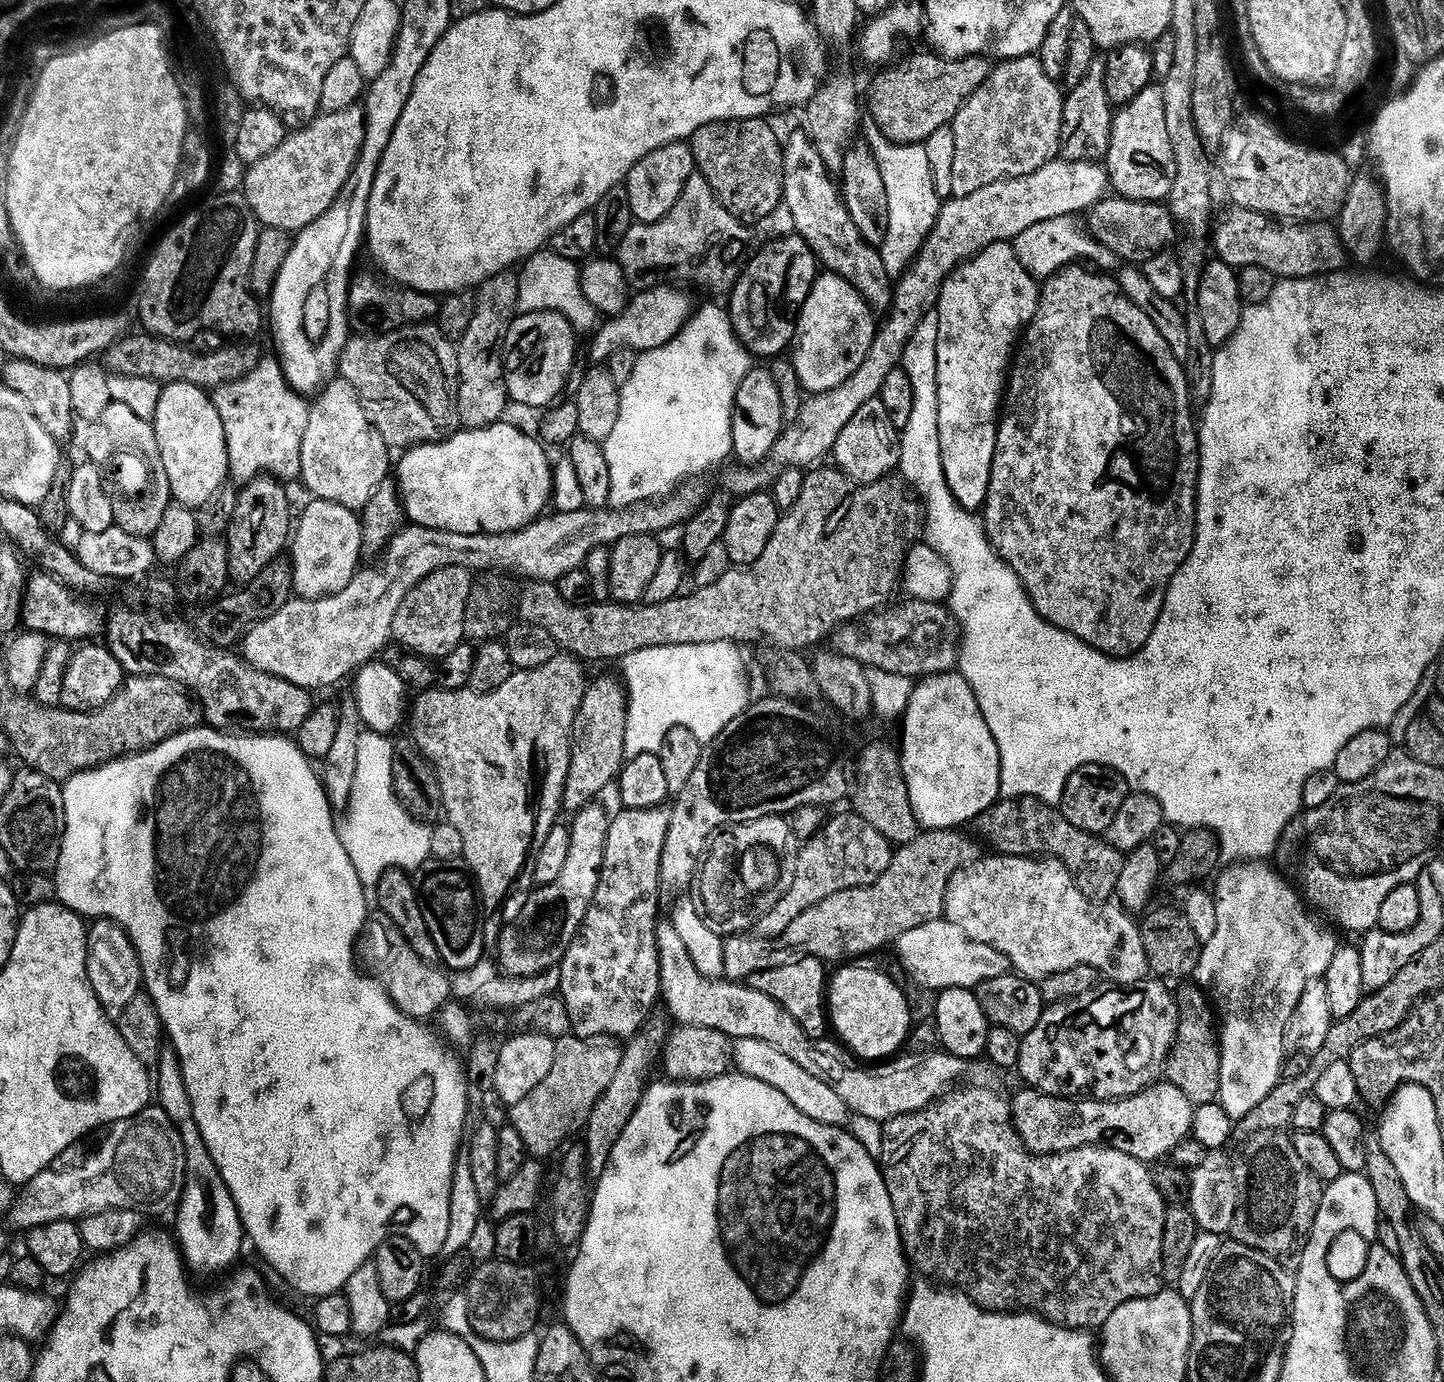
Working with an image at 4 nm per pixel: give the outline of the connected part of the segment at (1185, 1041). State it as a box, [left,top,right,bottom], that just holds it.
[1170,984,1222,1106]

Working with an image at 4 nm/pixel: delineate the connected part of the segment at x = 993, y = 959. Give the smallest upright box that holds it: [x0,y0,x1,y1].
[894,920,1010,993]

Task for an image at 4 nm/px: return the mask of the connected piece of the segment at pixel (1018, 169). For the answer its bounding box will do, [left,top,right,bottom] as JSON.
[952,55,1065,200]

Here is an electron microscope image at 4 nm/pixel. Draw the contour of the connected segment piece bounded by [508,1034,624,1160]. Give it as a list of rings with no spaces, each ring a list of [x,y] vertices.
[[[567,1034],[555,1039],[557,1056],[550,1074],[528,1097],[512,1106],[508,1112],[509,1125],[518,1130],[533,1159],[547,1160],[557,1151],[558,1154],[560,1146],[570,1134],[570,1127],[582,1128],[587,1125],[593,1105],[609,1088],[622,1064],[624,1052],[619,1043],[590,1044],[574,1035]]]

